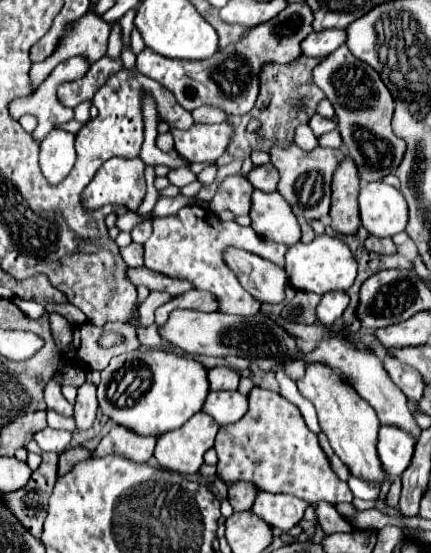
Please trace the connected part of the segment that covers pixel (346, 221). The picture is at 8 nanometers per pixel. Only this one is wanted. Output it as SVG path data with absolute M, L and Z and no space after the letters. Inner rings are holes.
M345 157L339 163L339 169L333 173L333 199L331 199L331 227L337 233L351 235L359 229L359 173L355 173L355 163L351 157Z

